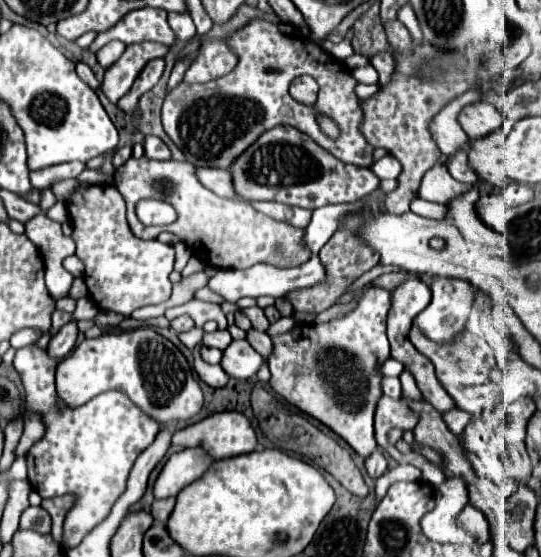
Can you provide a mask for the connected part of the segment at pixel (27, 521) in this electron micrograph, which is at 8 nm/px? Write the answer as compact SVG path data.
M30 506L28 510L24 510L24 514L20 518L22 530L34 530L34 532L40 532L40 534L50 534L50 526L52 526L50 514L44 508Z

